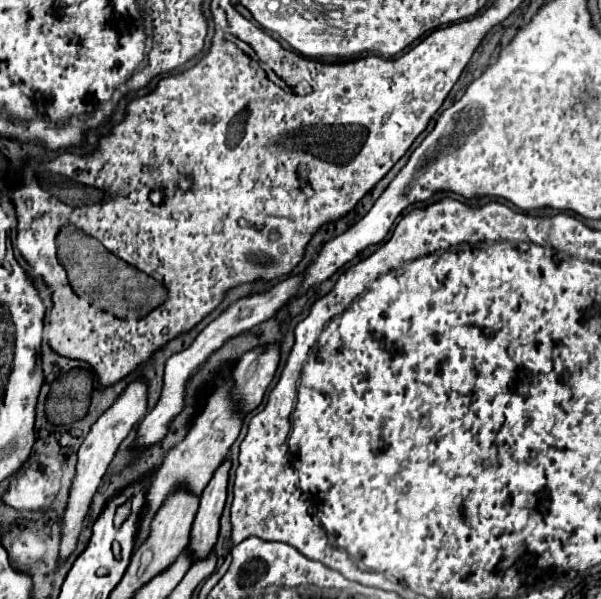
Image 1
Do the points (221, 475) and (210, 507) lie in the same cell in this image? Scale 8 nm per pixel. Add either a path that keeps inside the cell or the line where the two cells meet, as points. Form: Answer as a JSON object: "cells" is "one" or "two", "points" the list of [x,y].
{"cells":"one","points":[[214,491]]}

